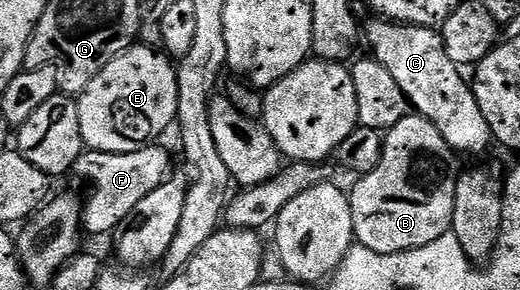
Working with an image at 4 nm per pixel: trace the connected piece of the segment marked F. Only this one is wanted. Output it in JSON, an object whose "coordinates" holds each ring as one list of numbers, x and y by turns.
{"coordinates":[[147,144,141,146,136,152,128,152,127,154,109,154,108,152,100,152,99,150,87,149,76,160,73,173,79,174,82,178,90,181,90,195,85,195,84,209,82,212,82,226,90,234,106,234,117,231,118,225,125,220,128,212,132,212,132,208,136,208,136,204,140,204,140,200,144,200,144,196,148,196,148,192,156,192,156,188,160,188,160,184,164,184,172,173,170,167,170,154,164,147,158,146,162,144]]}

